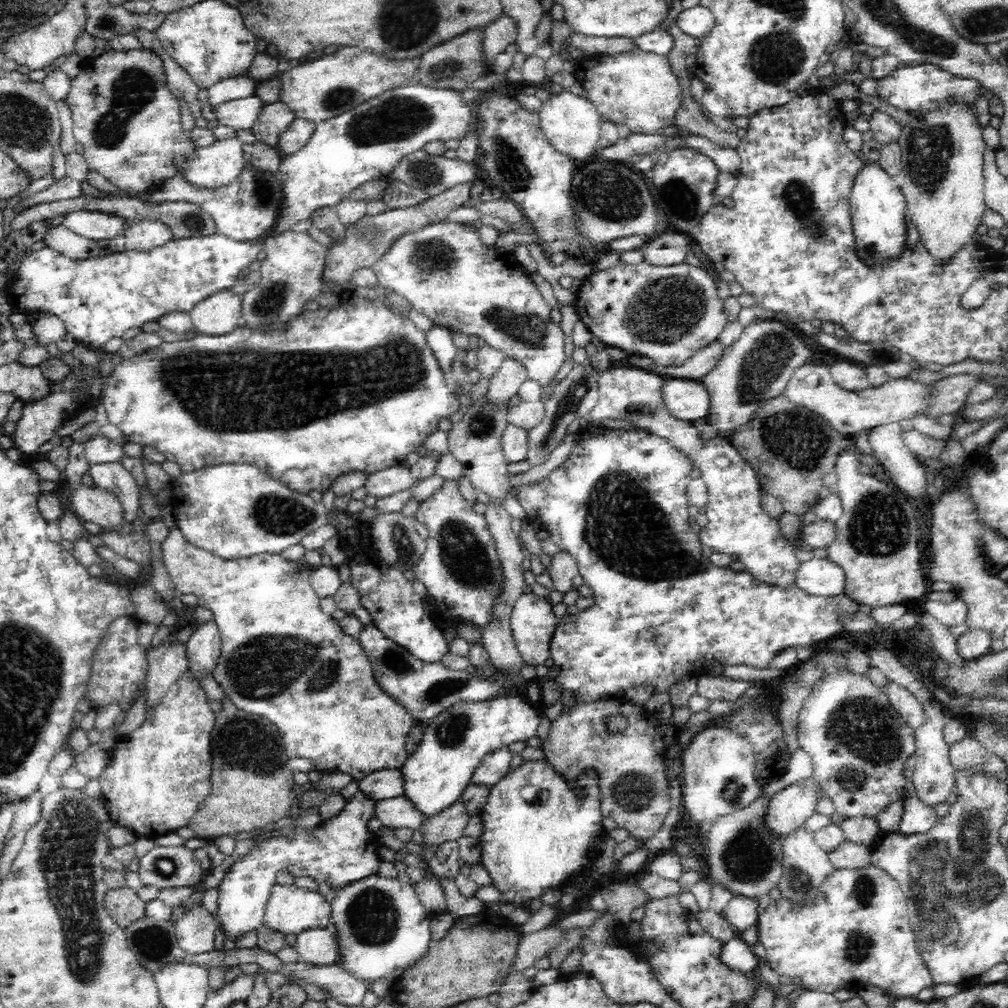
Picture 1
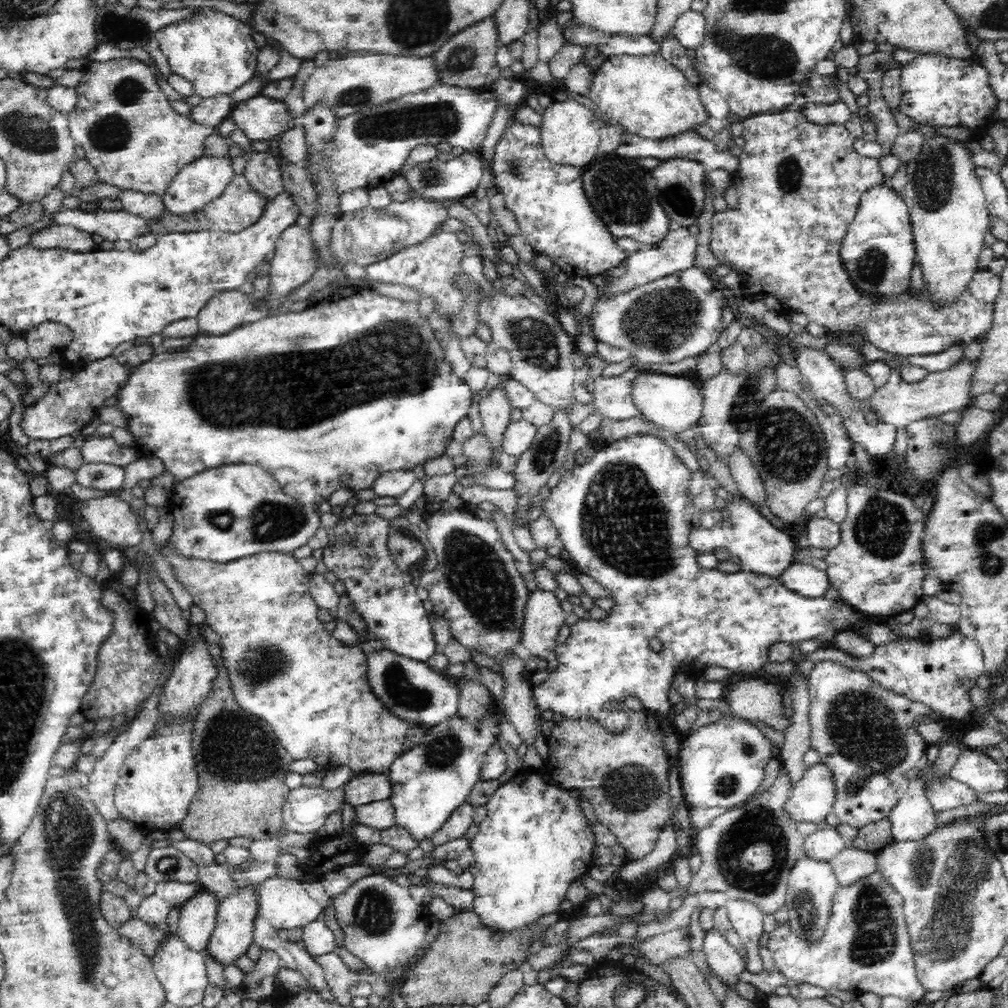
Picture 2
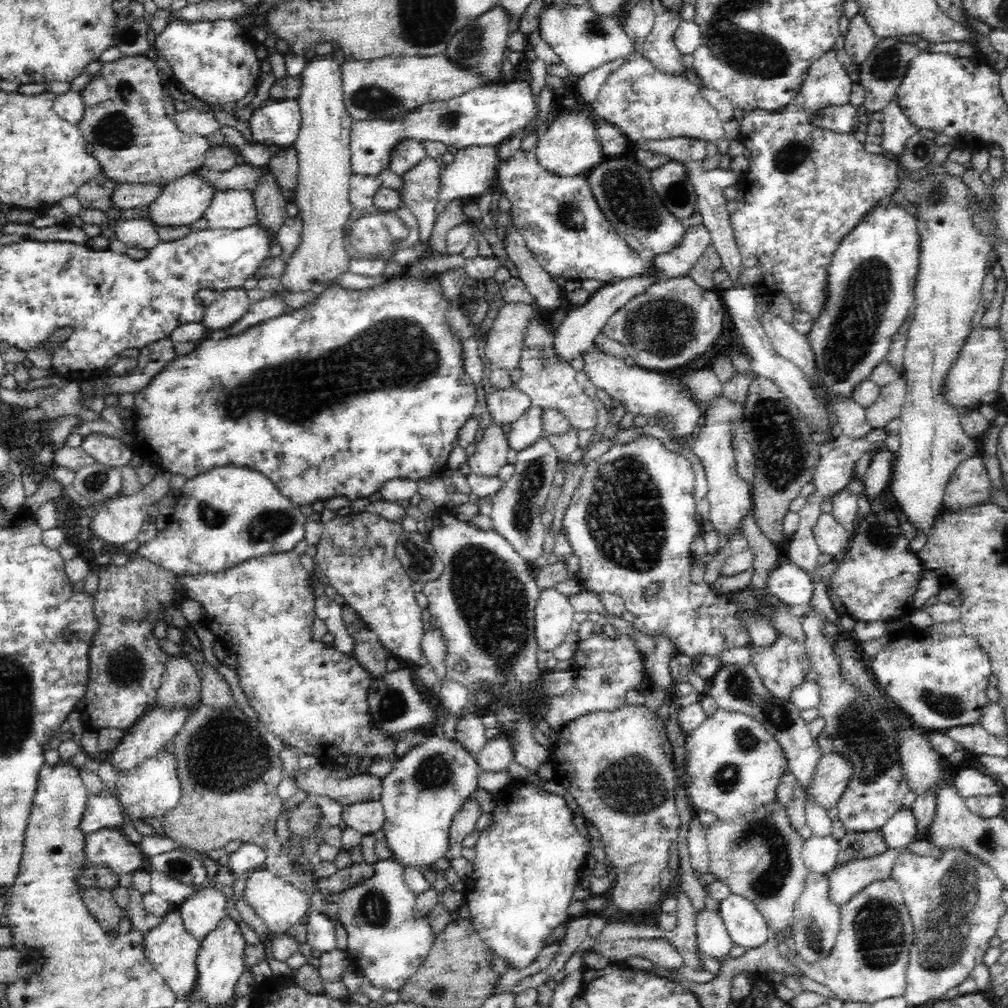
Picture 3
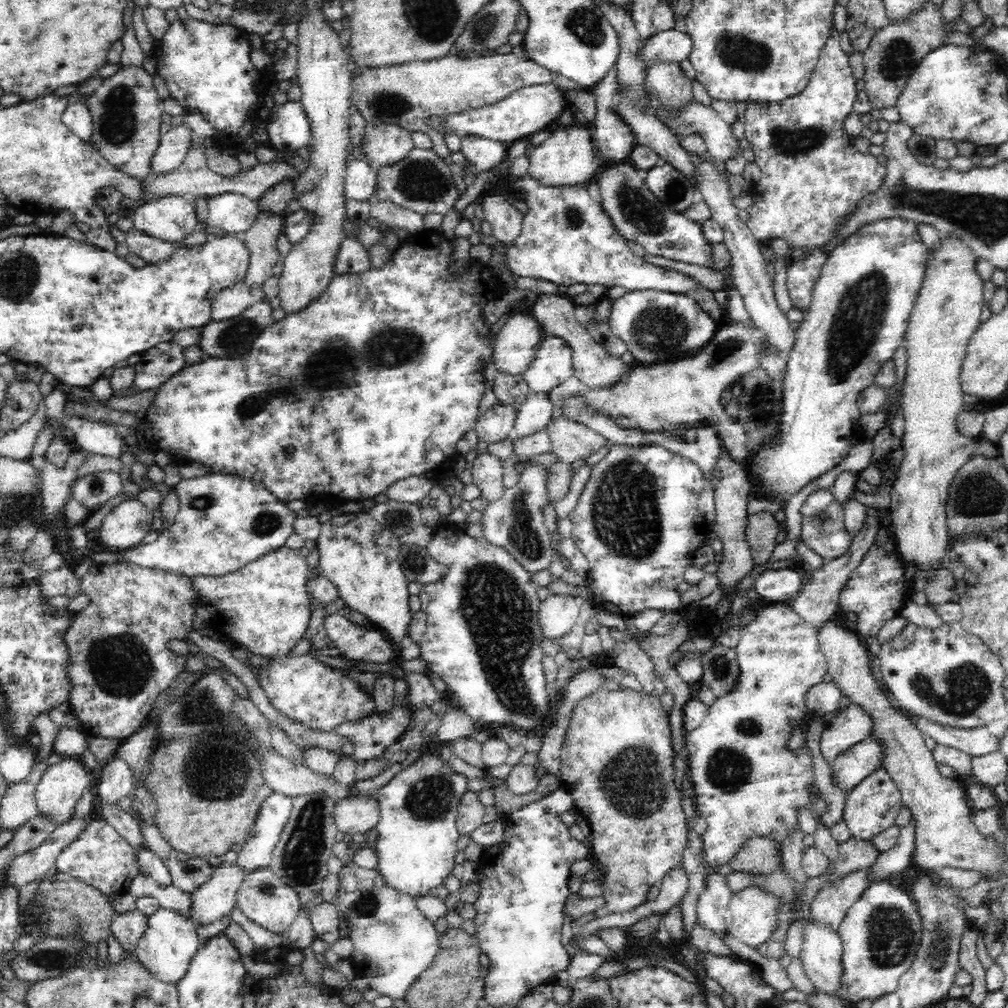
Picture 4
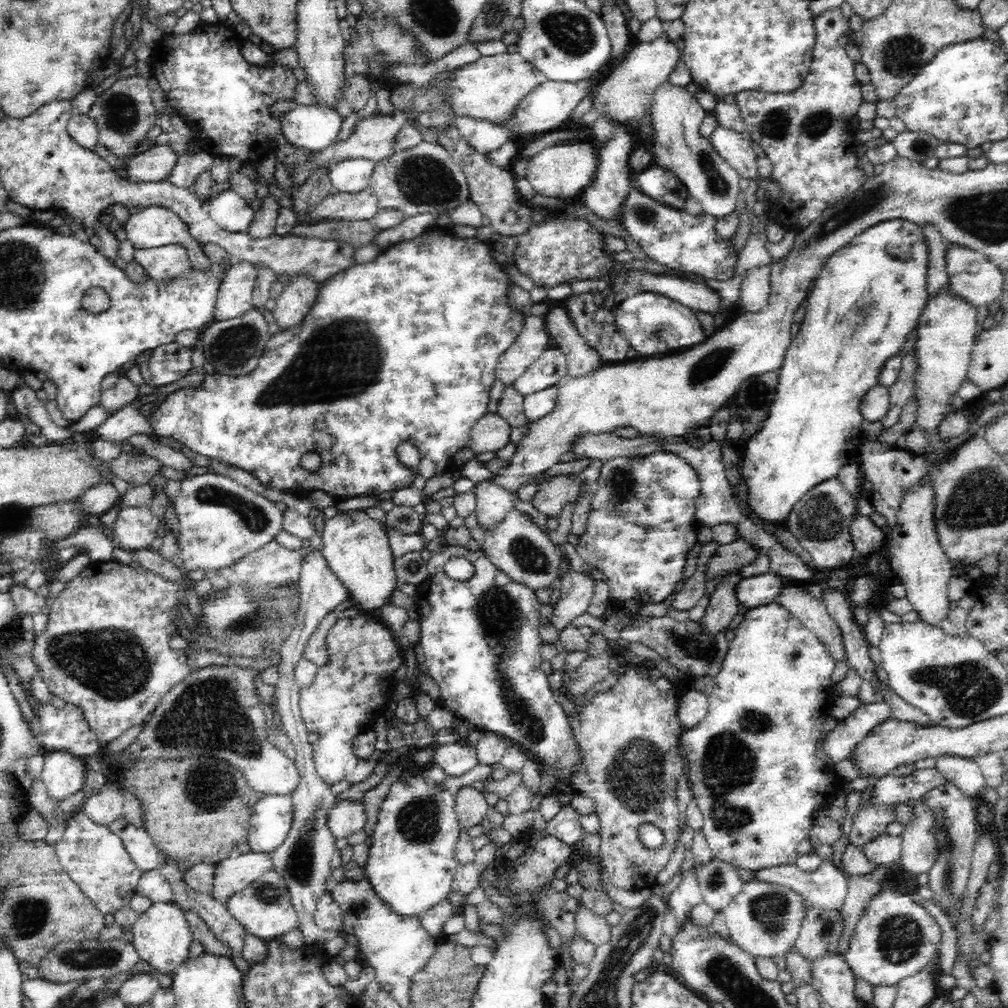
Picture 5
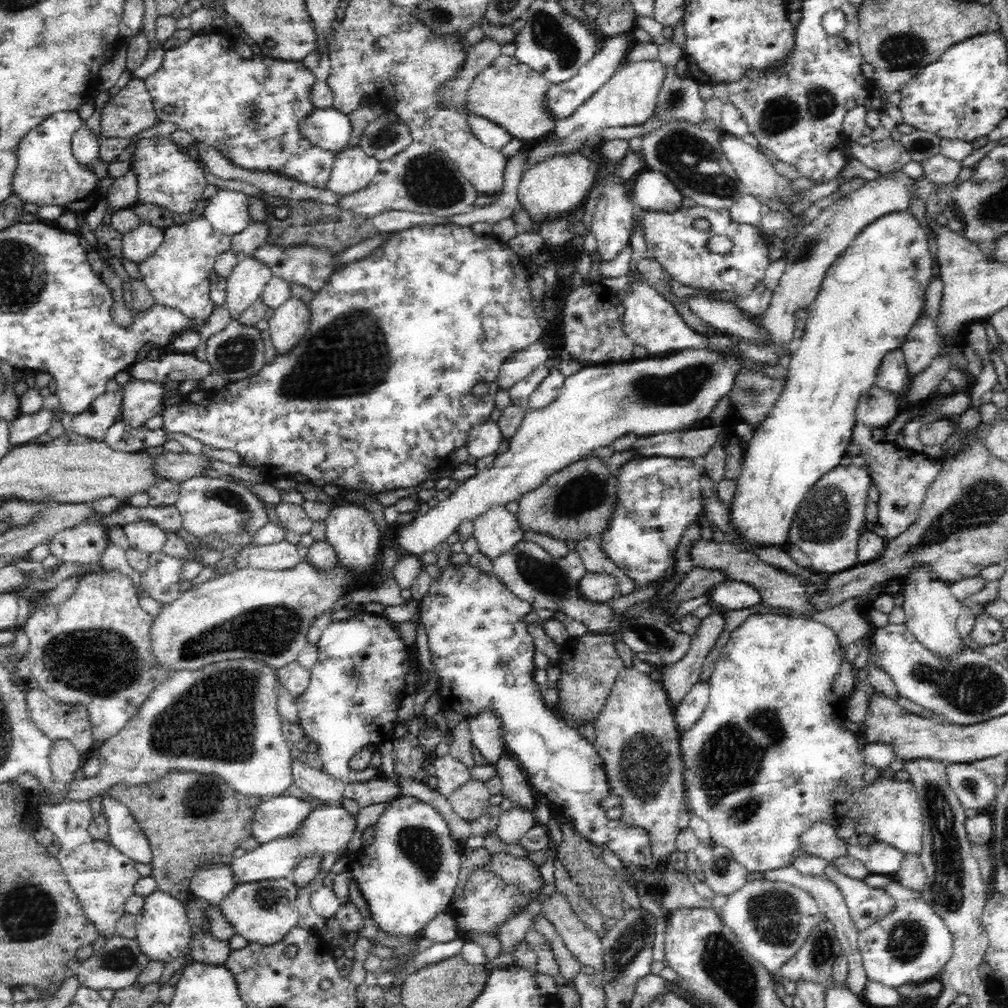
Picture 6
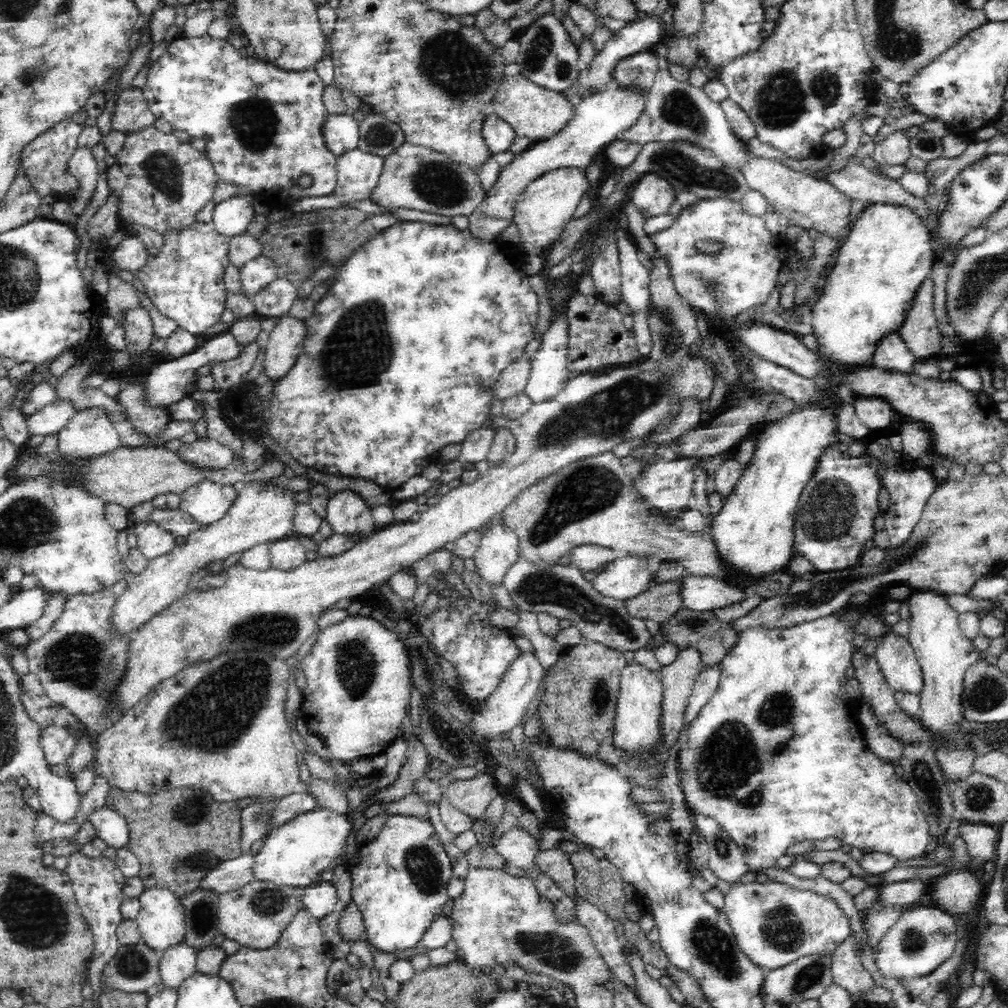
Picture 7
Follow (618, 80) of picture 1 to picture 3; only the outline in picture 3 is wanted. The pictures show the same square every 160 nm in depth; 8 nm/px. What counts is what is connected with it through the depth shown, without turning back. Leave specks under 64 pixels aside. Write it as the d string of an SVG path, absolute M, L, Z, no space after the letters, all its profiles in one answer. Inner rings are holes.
M640 56L628 59L607 75L606 82L599 88L596 100L591 103L593 116L607 121L622 129L630 141L666 140L668 138L699 138L706 142L717 143L724 138L724 120L718 111L703 97L700 84L694 83L685 74L670 73L658 69L649 59Z

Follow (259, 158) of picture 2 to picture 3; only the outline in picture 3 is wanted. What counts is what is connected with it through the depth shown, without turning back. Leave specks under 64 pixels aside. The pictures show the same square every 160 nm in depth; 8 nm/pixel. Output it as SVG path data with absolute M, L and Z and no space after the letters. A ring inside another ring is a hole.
M270 170L260 176L260 182L256 184L253 195L258 210L257 224L260 227L271 228L276 235L287 218L286 205L288 202L282 197Z

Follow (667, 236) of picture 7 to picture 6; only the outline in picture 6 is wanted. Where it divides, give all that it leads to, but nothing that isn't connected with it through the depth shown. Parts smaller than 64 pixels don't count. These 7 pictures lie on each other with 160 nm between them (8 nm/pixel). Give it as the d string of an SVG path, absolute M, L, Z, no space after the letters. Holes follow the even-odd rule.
M701 205L694 208L681 207L676 211L640 212L636 217L634 230L644 232L647 254L662 265L666 276L679 282L682 286L733 293L738 296L760 292L765 272L771 265L770 254L766 244L768 238L759 234L754 225L739 224L731 218L730 210L714 210ZM696 220L710 222L710 230L703 232L694 228ZM712 236L726 236L733 243L727 254L714 254L708 251L708 240Z

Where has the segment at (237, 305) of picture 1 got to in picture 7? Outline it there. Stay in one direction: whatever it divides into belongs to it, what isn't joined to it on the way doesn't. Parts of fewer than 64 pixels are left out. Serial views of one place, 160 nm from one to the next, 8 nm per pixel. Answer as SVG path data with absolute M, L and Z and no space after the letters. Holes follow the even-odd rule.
M258 255L239 270L243 296L254 297L270 282L277 280L277 267L270 257Z

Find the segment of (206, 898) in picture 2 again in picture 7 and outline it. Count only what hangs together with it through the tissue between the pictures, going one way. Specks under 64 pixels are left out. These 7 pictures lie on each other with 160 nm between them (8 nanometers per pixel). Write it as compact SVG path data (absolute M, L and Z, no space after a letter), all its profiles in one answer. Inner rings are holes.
M318 808L302 814L269 833L262 848L251 860L251 876L254 880L277 885L306 887L328 870L330 863L343 851L352 826L347 814L332 810Z

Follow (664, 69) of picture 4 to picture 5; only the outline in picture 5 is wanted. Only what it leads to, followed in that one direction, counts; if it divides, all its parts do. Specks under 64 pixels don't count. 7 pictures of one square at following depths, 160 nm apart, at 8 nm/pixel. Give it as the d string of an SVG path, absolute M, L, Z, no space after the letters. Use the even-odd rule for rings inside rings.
M664 80L656 86L654 98L651 104L651 121L653 122L654 134L648 149L653 154L653 164L673 171L682 184L687 188L689 197L695 198L701 205L704 213L714 216L717 220L730 216L736 210L736 202L740 187L738 186L739 174L726 162L716 149L711 145L711 137L704 137L700 133L700 125L706 116L706 111L700 106L697 98L690 94L686 86L675 86ZM760 266L748 270L744 275L740 306L748 313L757 313L768 304L770 296L771 266Z

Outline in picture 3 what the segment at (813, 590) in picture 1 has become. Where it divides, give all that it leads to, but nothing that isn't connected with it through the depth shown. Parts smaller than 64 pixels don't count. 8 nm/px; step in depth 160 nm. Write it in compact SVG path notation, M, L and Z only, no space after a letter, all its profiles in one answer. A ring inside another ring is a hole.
M786 560L769 573L767 585L782 602L806 606L811 602L815 583L812 574Z

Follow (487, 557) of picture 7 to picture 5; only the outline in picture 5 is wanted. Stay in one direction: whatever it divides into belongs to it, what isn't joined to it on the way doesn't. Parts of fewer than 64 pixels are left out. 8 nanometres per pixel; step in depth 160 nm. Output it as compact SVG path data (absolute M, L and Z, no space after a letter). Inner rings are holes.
M488 479L476 483L473 490L477 498L475 514L478 524L485 532L490 532L490 528L500 524L515 507L514 495Z

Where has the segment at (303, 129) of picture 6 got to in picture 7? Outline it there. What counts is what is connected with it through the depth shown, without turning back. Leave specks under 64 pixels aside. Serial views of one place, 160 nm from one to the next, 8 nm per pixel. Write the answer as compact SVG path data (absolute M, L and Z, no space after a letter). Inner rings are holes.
M350 114L327 115L321 132L327 148L336 156L358 149L359 122Z

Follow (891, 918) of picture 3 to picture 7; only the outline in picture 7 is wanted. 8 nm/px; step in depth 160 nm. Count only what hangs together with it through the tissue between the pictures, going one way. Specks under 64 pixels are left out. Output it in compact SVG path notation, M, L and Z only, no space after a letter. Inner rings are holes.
M922 904L906 909L876 944L874 956L876 967L888 978L925 977L952 957L959 933L960 926L956 922L956 917L952 917L937 906Z

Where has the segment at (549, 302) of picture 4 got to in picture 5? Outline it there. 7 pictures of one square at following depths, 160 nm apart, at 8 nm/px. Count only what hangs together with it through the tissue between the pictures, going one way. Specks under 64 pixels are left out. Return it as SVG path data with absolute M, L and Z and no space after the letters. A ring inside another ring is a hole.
M561 303L548 309L543 316L553 345L566 355L568 376L581 377L608 364L600 358L596 349L590 348L586 339L580 336L580 332L576 330L572 319Z

